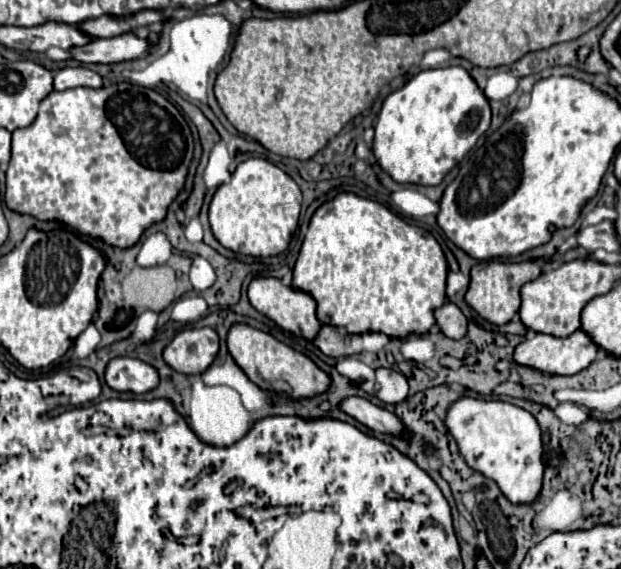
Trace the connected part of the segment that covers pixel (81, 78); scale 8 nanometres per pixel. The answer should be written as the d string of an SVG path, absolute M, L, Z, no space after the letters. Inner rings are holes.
M66 67L54 73L54 89L64 91L72 87L92 87L100 89L102 87L102 77L86 67Z

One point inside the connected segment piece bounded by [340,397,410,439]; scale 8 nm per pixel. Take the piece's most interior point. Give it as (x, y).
(375, 418)

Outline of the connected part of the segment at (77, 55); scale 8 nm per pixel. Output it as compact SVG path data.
M132 33L112 39L92 39L84 47L70 47L68 55L80 63L122 63L148 53L150 43Z

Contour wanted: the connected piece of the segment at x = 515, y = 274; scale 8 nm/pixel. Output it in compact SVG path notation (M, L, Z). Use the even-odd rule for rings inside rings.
M544 259L522 261L522 263L506 263L506 261L480 261L470 271L470 287L464 295L464 301L488 323L504 325L508 323L516 311L520 309L520 287L528 281L534 281L542 271Z

